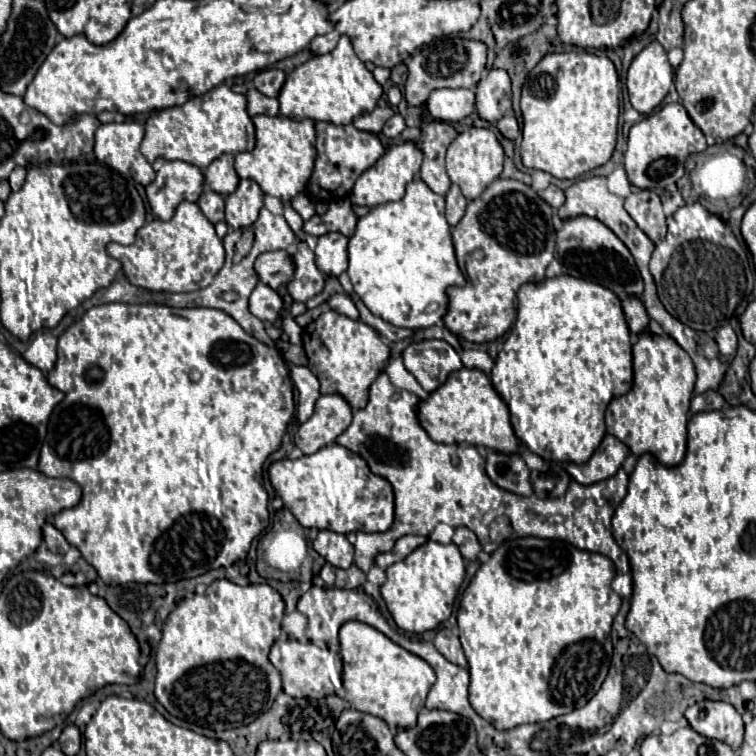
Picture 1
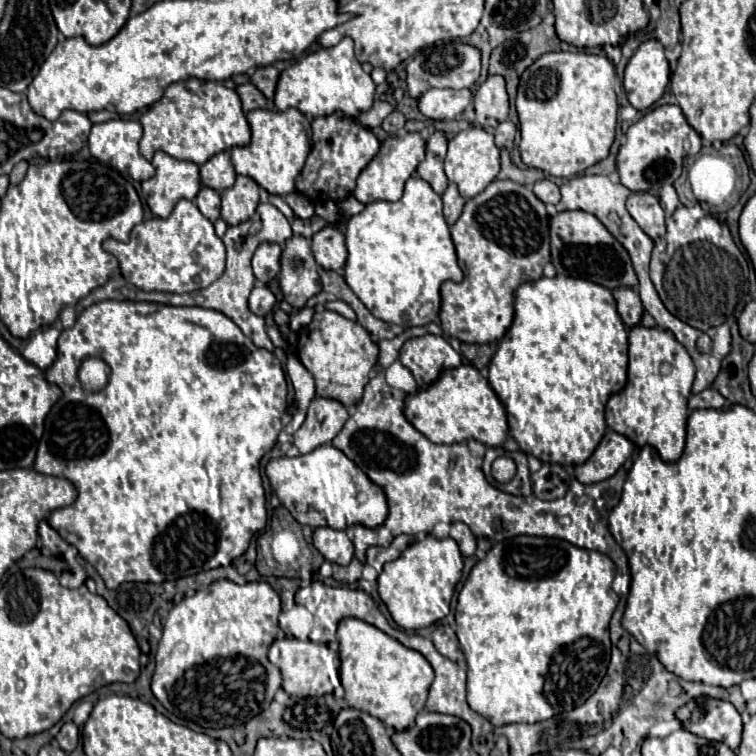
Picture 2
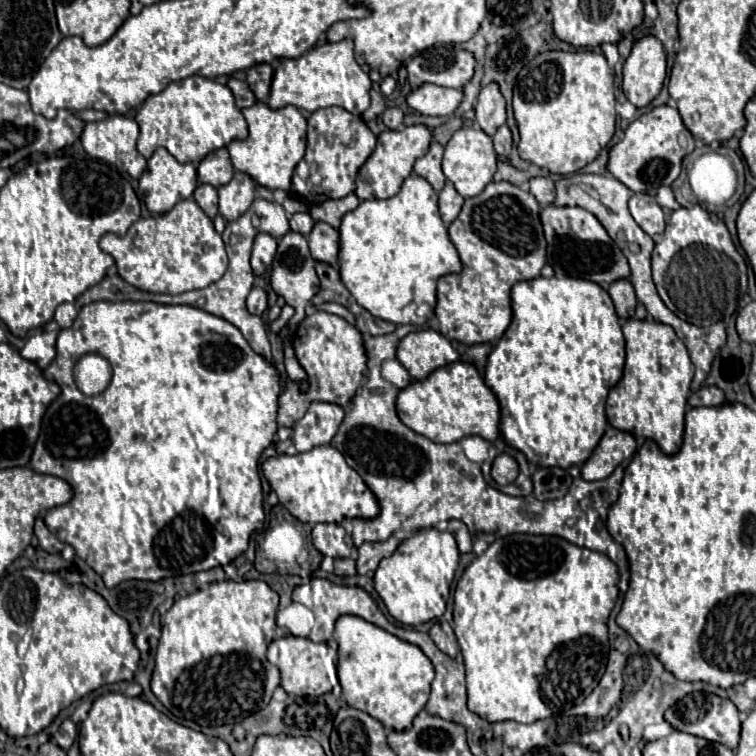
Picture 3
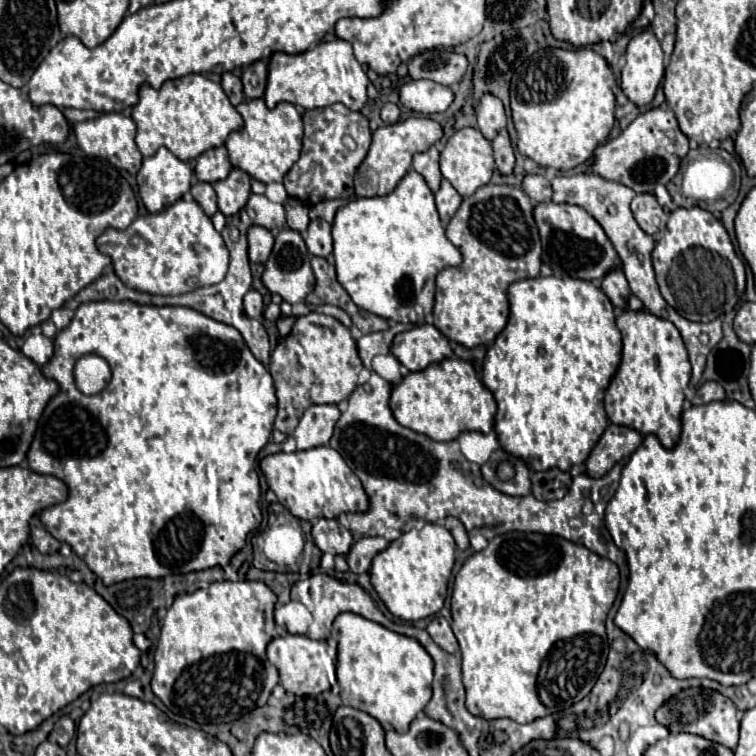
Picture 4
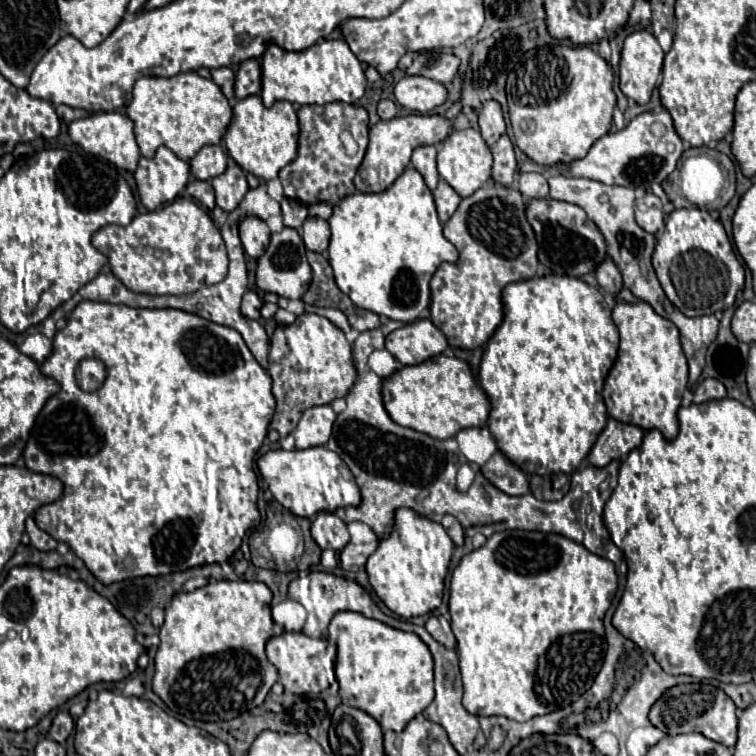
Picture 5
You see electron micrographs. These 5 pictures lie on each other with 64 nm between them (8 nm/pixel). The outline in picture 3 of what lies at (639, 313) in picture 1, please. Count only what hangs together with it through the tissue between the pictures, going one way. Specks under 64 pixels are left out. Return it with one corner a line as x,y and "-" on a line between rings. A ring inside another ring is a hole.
614,282
610,288
608,288
608,294
616,306
616,312
622,320
630,320
634,318
636,314
636,292
632,288
630,282

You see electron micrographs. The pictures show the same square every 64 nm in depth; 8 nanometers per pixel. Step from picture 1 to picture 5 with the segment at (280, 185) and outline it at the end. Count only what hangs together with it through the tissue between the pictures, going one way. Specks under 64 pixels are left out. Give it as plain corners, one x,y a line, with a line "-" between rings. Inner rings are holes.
252,96
252,98
238,100
232,110
234,110
234,120
222,140
232,160
240,168
244,168
246,172
254,174
264,182
278,178
278,172
290,162
294,162
298,152
300,124
294,106
282,100
276,102
272,108
266,108
260,96

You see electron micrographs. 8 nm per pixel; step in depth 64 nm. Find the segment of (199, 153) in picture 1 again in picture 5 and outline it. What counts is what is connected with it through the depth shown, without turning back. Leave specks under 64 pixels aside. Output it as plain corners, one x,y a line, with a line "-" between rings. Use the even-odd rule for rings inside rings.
196,72
172,78
140,78
134,84
134,98
128,104
128,118
134,122
136,142
144,158
152,158
158,146
170,148
180,160
192,160
204,146
220,144
232,118
232,106
222,90

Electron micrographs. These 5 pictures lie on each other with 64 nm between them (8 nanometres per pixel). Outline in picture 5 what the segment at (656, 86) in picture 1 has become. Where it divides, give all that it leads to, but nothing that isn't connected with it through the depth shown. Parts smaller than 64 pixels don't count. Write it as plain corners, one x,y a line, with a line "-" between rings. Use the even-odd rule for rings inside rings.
648,30
632,32
624,40
620,62
620,90
636,104
646,104
658,84
664,52

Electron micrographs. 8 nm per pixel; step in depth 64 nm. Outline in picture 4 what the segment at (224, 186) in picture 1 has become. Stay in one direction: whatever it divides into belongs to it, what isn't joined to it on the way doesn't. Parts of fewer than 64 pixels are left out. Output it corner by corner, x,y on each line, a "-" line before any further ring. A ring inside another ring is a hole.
218,146
218,148
210,148
204,154
200,154
196,158
194,164
194,174
200,182
220,182
224,178
228,178
232,170
232,164
228,160
228,152
226,146

